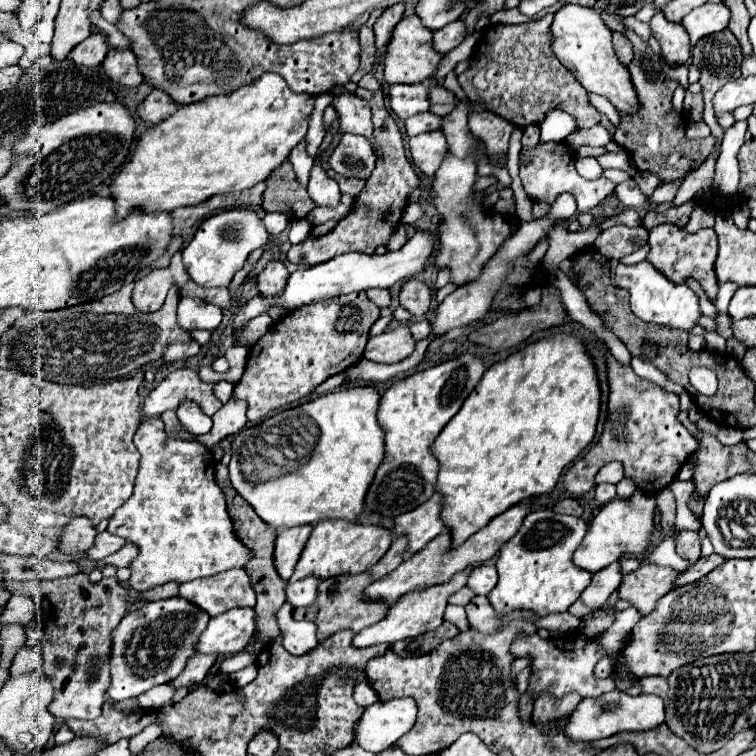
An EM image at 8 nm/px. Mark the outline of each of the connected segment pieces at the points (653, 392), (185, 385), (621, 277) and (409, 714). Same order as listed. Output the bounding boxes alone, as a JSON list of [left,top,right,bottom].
[[564,354,696,496],[142,368,222,416],[614,262,700,330],[354,698,416,754]]

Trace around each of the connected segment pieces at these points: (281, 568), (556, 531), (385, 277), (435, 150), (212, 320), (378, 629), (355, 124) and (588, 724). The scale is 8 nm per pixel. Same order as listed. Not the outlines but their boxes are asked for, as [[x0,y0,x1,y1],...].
[[274,526,312,580],[488,508,592,618],[232,230,436,334],[408,130,448,176],[178,298,222,330],[352,568,472,648],[334,94,376,150],[566,690,665,742]]

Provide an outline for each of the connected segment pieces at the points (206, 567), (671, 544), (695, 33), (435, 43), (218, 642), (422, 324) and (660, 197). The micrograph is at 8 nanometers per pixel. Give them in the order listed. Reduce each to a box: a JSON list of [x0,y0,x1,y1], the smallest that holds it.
[[106,417,248,592],[642,536,690,573],[682,2,730,46],[432,20,466,54],[196,608,254,656],[410,320,430,342],[646,182,682,204]]

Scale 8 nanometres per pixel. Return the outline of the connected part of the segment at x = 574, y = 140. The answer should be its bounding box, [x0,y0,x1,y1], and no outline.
[564,124,612,146]

